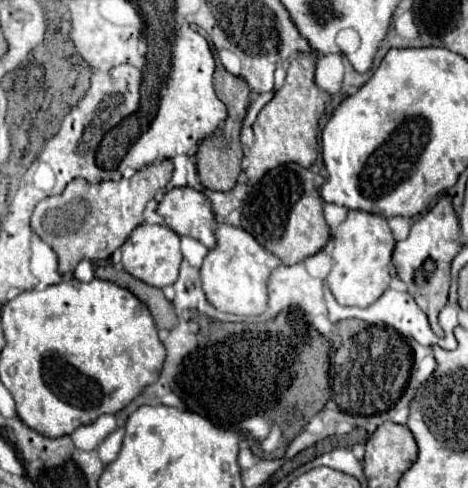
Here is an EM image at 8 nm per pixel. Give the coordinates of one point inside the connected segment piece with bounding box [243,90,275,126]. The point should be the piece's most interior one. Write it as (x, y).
(255, 108)

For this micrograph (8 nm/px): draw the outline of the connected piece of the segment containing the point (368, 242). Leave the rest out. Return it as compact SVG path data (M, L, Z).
M366 211L348 213L346 221L338 227L334 235L334 249L332 249L334 267L326 277L326 283L340 305L368 307L384 293L384 289L390 283L388 267L394 243L396 241L392 237L386 217Z

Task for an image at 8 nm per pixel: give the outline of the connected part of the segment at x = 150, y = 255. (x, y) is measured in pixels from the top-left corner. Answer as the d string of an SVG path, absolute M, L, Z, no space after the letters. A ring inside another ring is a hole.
M142 223L138 225L130 237L126 239L126 243L120 247L122 251L122 265L124 269L136 277L142 279L144 283L152 285L152 287L166 287L172 285L178 277L178 269L182 263L182 253L180 253L180 237L166 225L148 225Z

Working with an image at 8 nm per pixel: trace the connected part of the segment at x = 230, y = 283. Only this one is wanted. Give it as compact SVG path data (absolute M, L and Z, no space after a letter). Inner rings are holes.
M218 223L216 227L216 247L208 251L202 267L200 267L200 279L202 289L208 297L208 301L226 313L236 315L260 315L266 309L266 281L268 275L280 265L280 259L274 253L268 253L248 231Z

